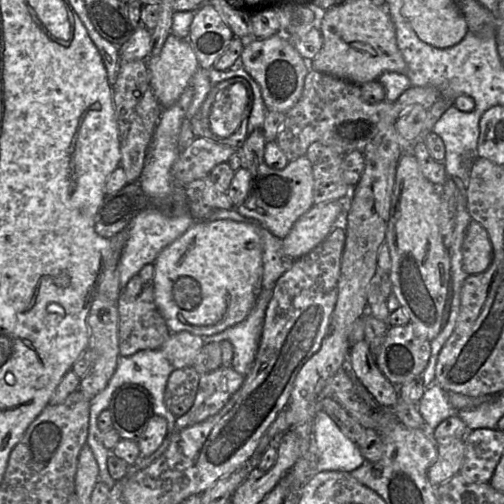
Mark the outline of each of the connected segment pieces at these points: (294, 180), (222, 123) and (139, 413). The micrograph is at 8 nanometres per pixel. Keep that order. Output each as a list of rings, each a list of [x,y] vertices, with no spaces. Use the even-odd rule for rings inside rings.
[[[256,129],[249,134],[240,149],[241,167],[246,168],[250,173],[250,186],[245,200],[234,208],[242,216],[253,219],[261,227],[283,240],[298,218],[314,205],[312,165],[304,155],[289,161],[283,169],[271,168],[264,159],[266,143],[262,130]]]
[[[241,83],[219,91],[210,113],[212,132],[220,138],[231,136],[242,122],[247,104],[247,92]]]
[[[127,383],[112,394],[108,407],[121,439],[138,442],[154,415],[153,398],[143,386]]]

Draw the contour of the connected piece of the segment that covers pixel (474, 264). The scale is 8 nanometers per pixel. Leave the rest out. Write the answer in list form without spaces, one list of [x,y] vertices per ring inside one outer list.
[[[473,220],[470,222],[462,245],[463,269],[468,275],[480,274],[493,260],[493,247],[486,229]]]

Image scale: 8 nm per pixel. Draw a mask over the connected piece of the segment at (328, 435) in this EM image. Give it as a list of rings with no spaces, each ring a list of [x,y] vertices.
[[[322,409],[314,418],[311,453],[315,454],[315,471],[351,472],[366,462],[359,447]]]

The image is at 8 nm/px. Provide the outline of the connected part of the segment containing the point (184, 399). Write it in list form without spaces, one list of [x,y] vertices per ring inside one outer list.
[[[194,367],[175,369],[165,389],[165,404],[176,416],[182,416],[192,407],[198,391],[200,374]]]

